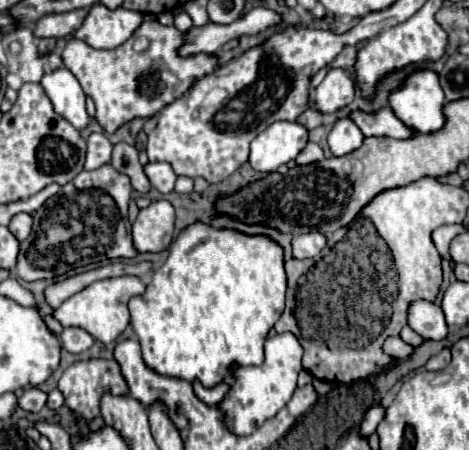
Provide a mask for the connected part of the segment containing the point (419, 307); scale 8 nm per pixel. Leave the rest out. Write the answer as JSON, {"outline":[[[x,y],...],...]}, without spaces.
{"outline":[[[415,301],[409,307],[409,327],[431,341],[441,341],[447,337],[445,313],[439,305],[429,301]]]}

